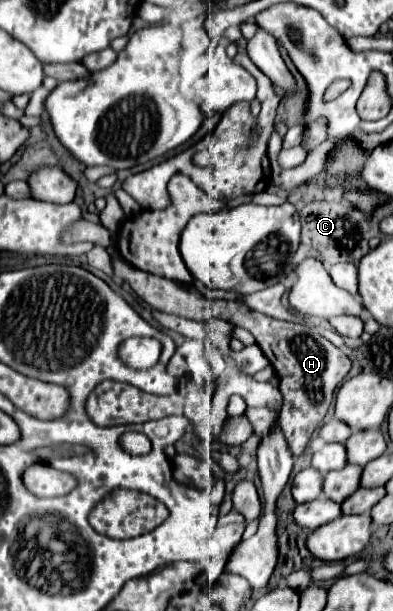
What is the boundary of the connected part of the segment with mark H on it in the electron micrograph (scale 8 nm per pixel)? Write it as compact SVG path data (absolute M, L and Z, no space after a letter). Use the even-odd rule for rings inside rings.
M215 301L213 313L215 317L221 317L237 327L247 329L255 337L257 345L261 347L269 363L273 365L283 395L283 405L279 415L281 431L285 435L293 459L297 459L305 451L317 425L327 415L327 409L333 401L335 387L349 373L351 369L349 357L341 349L337 349L331 341L317 335L311 327L273 319L259 311L247 309L239 301Z

